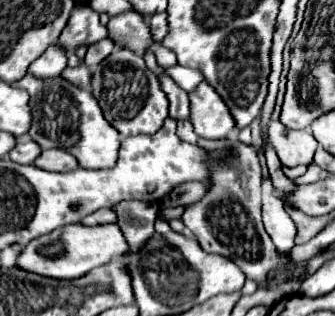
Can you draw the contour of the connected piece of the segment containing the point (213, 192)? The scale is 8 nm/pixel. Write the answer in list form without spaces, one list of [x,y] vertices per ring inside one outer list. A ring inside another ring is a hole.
[[[190,121],[178,123],[178,135],[180,135],[180,139],[184,139],[188,143],[196,143],[198,147],[208,147],[208,149],[226,147],[226,145],[234,147],[232,163],[228,163],[228,167],[224,167],[224,171],[216,171],[216,175],[210,179],[212,189],[198,203],[192,203],[182,215],[184,225],[198,239],[200,247],[204,247],[206,253],[216,253],[216,255],[232,259],[244,271],[244,275],[248,279],[256,281],[256,285],[260,289],[278,289],[280,285],[292,281],[294,277],[304,275],[308,261],[294,263],[290,255],[280,253],[274,247],[272,239],[264,231],[262,217],[260,217],[262,175],[260,175],[256,149],[250,145],[244,145],[236,139],[228,139],[228,143],[216,143],[216,141],[202,139],[200,135],[194,133]],[[288,265],[294,265],[294,267],[286,269]],[[270,273],[276,273],[276,275],[270,277]]]

